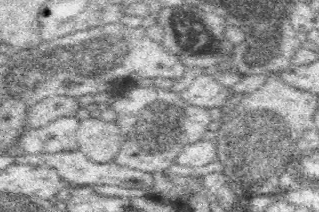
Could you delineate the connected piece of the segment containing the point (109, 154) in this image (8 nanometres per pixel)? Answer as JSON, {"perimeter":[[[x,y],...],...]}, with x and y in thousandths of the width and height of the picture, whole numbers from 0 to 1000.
{"perimeter":[[[307,557],[251,566],[238,646],[245,708],[298,769],[357,755],[379,693],[367,585]]]}

